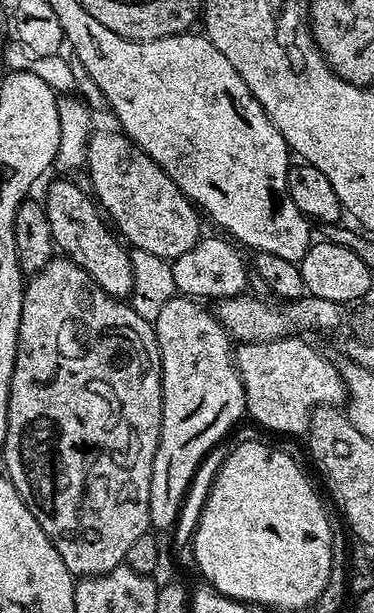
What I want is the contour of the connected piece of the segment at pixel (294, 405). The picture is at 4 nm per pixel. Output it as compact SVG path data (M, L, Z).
M288 336L268 342L244 342L234 347L233 361L245 388L246 413L267 430L306 435L311 413L318 406L339 406L344 401L345 387L340 367L335 367L305 339Z

